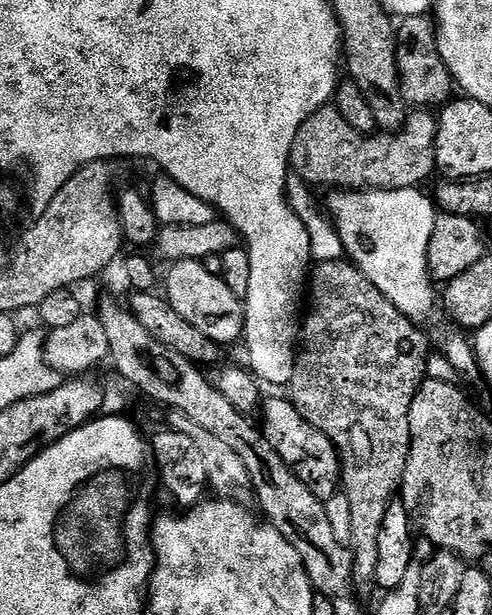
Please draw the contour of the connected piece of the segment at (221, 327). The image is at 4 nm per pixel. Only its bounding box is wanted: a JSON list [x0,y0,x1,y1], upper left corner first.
[163,260,245,346]

